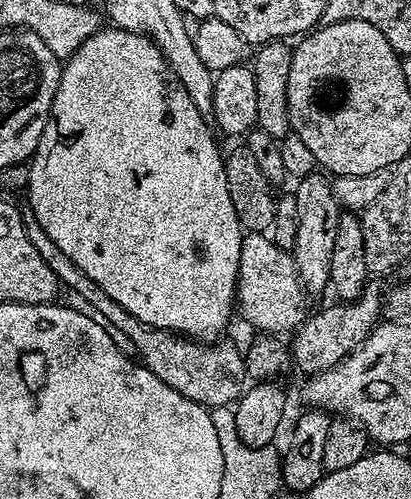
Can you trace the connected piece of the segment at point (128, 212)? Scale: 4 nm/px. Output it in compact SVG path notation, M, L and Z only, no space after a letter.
M114 32L116 33L93 33L63 64L60 87L56 91L44 135L40 135L40 143L28 162L30 174L25 188L25 192L30 193L28 209L36 215L40 227L48 231L48 239L52 239L52 243L56 243L56 247L60 247L60 251L64 251L64 255L68 255L68 259L72 259L78 269L88 274L97 285L101 285L103 291L127 309L136 320L157 329L169 329L179 335L212 333L224 328L230 321L230 312L233 314L236 309L238 260L244 236L244 230L232 207L232 199L228 195L224 157L221 152L218 154L215 134L207 118L196 107L185 86L171 72L161 48L149 36L139 32Z

